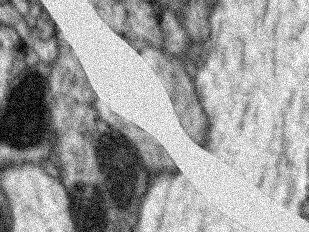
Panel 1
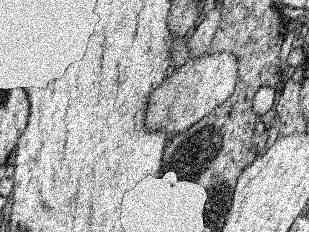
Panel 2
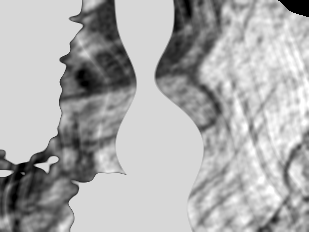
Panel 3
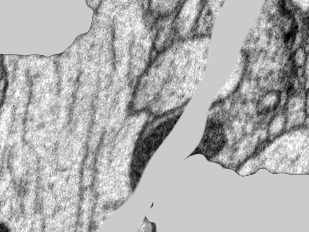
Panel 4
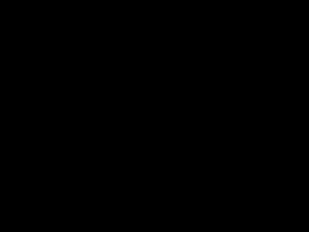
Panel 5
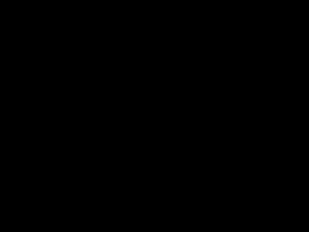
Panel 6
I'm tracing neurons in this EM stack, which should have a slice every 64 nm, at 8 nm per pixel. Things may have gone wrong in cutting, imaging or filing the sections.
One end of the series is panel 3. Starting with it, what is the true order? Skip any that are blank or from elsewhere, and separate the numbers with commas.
3, 1, 2, 4

